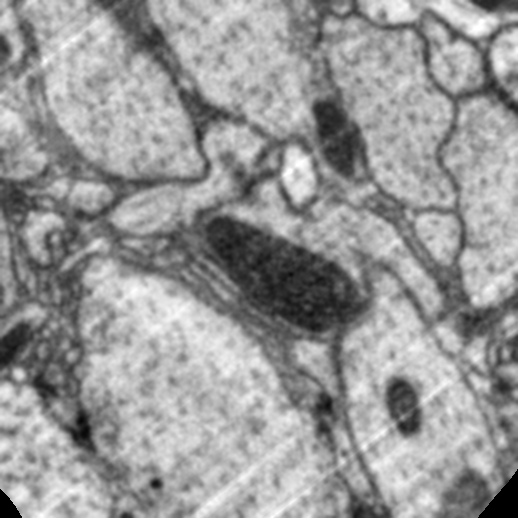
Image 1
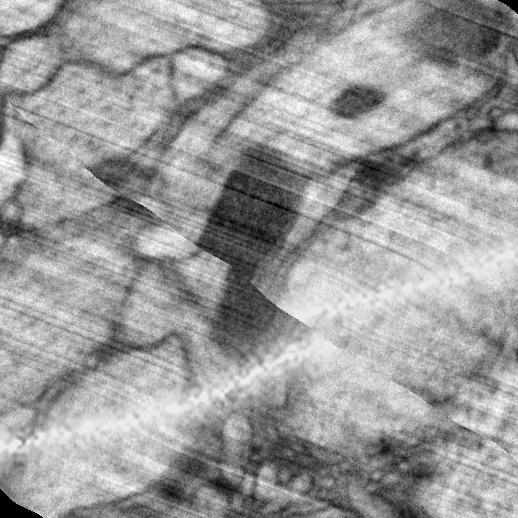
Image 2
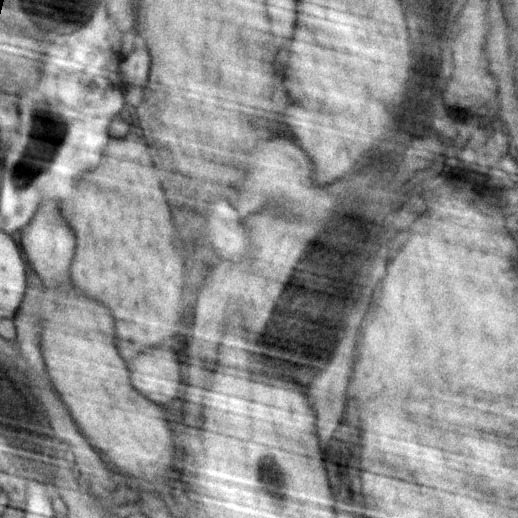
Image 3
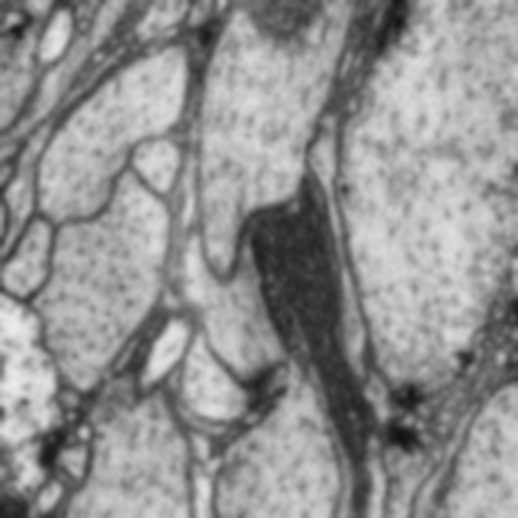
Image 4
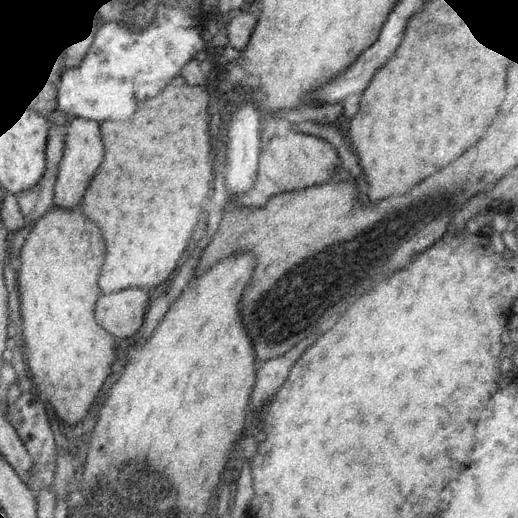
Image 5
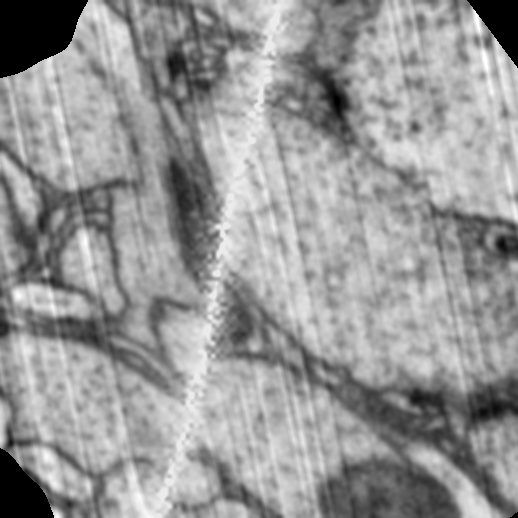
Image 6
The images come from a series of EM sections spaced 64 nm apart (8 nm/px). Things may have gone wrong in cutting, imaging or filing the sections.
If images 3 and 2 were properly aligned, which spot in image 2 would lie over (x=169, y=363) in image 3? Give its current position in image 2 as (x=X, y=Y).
(x=198, y=88)

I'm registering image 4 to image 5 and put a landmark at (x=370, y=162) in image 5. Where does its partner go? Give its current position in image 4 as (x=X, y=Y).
(x=263, y=432)

